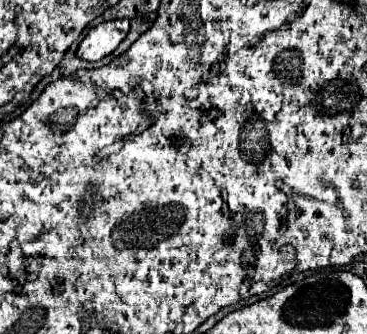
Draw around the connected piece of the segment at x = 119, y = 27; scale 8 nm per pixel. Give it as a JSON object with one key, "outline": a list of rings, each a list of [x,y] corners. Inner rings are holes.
{"outline":[[[115,19],[101,23],[85,35],[75,55],[85,61],[99,61],[117,49],[117,45],[125,39],[127,31],[129,31],[129,19]]]}

